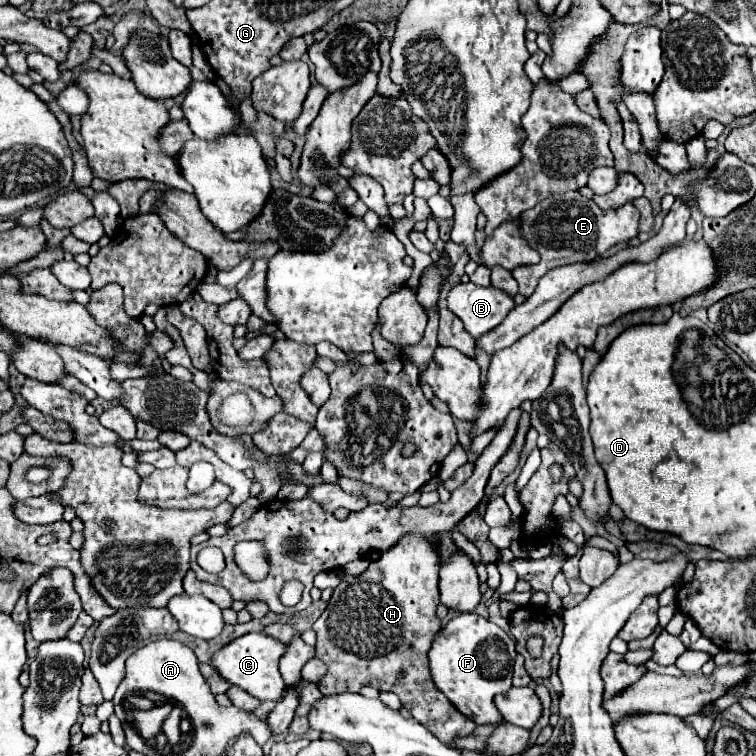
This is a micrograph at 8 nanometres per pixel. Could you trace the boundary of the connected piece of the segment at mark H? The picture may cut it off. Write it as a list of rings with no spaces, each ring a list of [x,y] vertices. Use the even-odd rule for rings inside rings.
[[[404,536],[394,548],[390,548],[390,552],[384,552],[378,562],[372,562],[370,568],[358,576],[358,582],[340,582],[326,610],[314,622],[314,632],[318,634],[316,656],[328,666],[328,674],[322,678],[318,688],[324,696],[358,692],[362,686],[394,692],[402,706],[408,708],[420,724],[434,732],[434,736],[444,744],[452,744],[454,736],[470,734],[476,724],[466,720],[466,716],[462,716],[450,700],[438,692],[428,668],[428,650],[432,648],[436,632],[442,628],[440,618],[436,616],[440,604],[438,570],[440,564],[438,556],[434,556],[434,548],[430,548],[430,536]]]

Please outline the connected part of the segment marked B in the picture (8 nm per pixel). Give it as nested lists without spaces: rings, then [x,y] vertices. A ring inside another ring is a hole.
[[[460,282],[448,294],[448,308],[464,322],[464,328],[474,338],[496,328],[514,306],[512,296],[494,286],[482,288],[472,282]]]

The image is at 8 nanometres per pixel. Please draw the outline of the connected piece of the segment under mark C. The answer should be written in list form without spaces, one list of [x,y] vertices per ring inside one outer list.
[[[252,632],[252,634],[246,634],[238,640],[230,642],[222,650],[218,650],[214,654],[212,662],[218,668],[218,672],[230,684],[246,690],[254,698],[258,698],[258,700],[278,700],[278,698],[282,698],[282,694],[286,690],[286,684],[284,684],[282,674],[278,670],[278,662],[284,654],[286,654],[286,646],[282,642],[274,640],[272,636],[268,636],[264,632]]]

